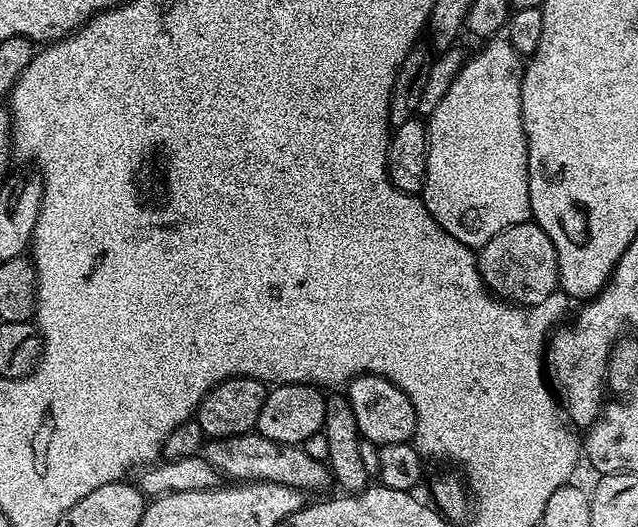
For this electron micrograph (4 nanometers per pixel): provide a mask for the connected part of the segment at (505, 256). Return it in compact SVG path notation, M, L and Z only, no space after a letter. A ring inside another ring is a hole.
M534 222L509 226L478 249L479 273L492 296L507 301L508 304L526 306L540 304L545 298L556 295L559 288L559 259L557 250Z

